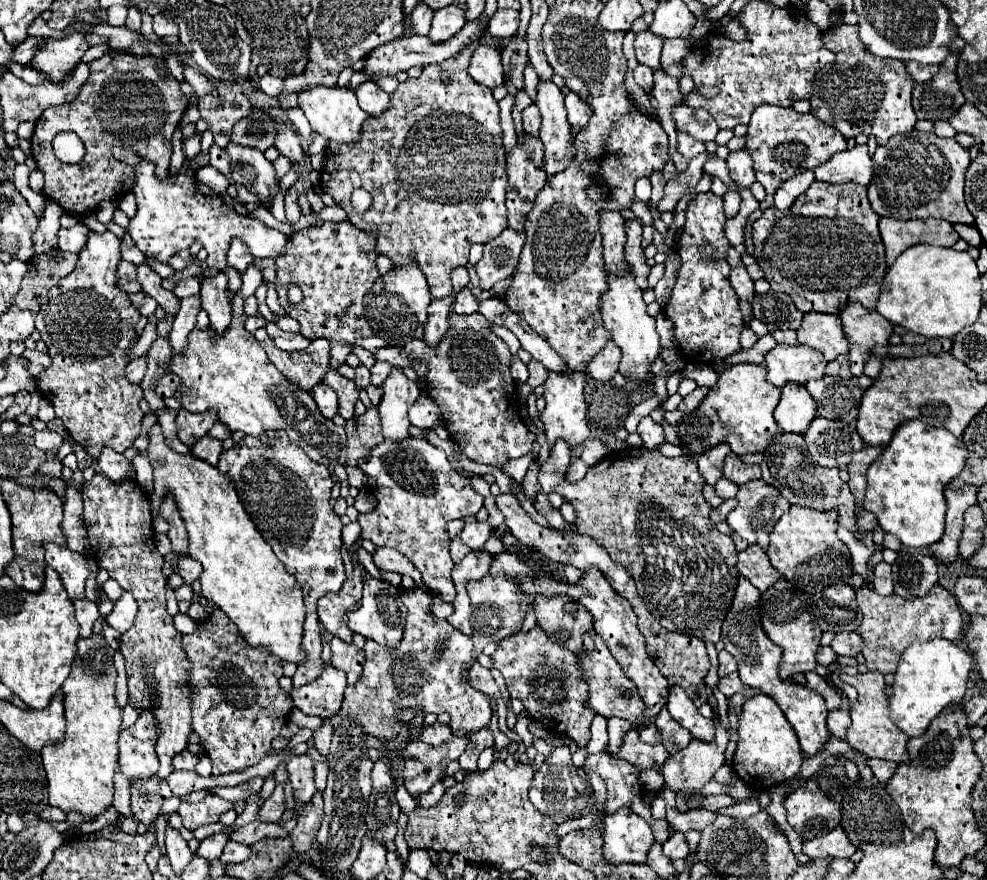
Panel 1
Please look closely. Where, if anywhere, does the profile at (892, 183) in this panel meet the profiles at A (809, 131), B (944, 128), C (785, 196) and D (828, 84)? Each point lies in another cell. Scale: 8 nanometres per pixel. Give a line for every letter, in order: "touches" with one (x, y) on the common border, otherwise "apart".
A: apart
B: touches (941, 136)
C: apart
D: touches (896, 134)

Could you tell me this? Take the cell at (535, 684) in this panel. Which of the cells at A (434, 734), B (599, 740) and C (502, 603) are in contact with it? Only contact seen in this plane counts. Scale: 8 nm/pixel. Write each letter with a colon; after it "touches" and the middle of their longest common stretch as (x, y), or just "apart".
A: apart
B: touches (590, 731)
C: touches (507, 636)

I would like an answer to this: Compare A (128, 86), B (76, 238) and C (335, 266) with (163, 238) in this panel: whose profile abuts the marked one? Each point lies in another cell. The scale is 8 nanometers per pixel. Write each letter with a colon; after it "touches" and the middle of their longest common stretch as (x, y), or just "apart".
A: touches (132, 165)
B: apart
C: touches (283, 249)

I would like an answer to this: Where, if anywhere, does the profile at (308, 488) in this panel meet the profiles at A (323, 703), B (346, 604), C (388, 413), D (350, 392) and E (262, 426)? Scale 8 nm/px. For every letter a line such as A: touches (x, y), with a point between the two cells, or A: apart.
A: touches (311, 682)
B: touches (322, 597)
C: apart
D: apart
E: touches (292, 442)

